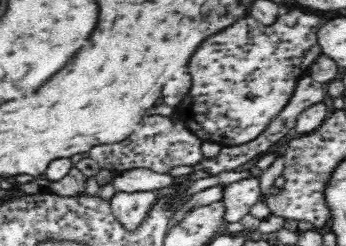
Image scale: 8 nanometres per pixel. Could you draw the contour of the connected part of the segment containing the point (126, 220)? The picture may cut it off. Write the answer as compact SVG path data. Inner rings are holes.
M117 192L110 199L112 212L125 228L132 230L147 215L157 193L151 192Z

